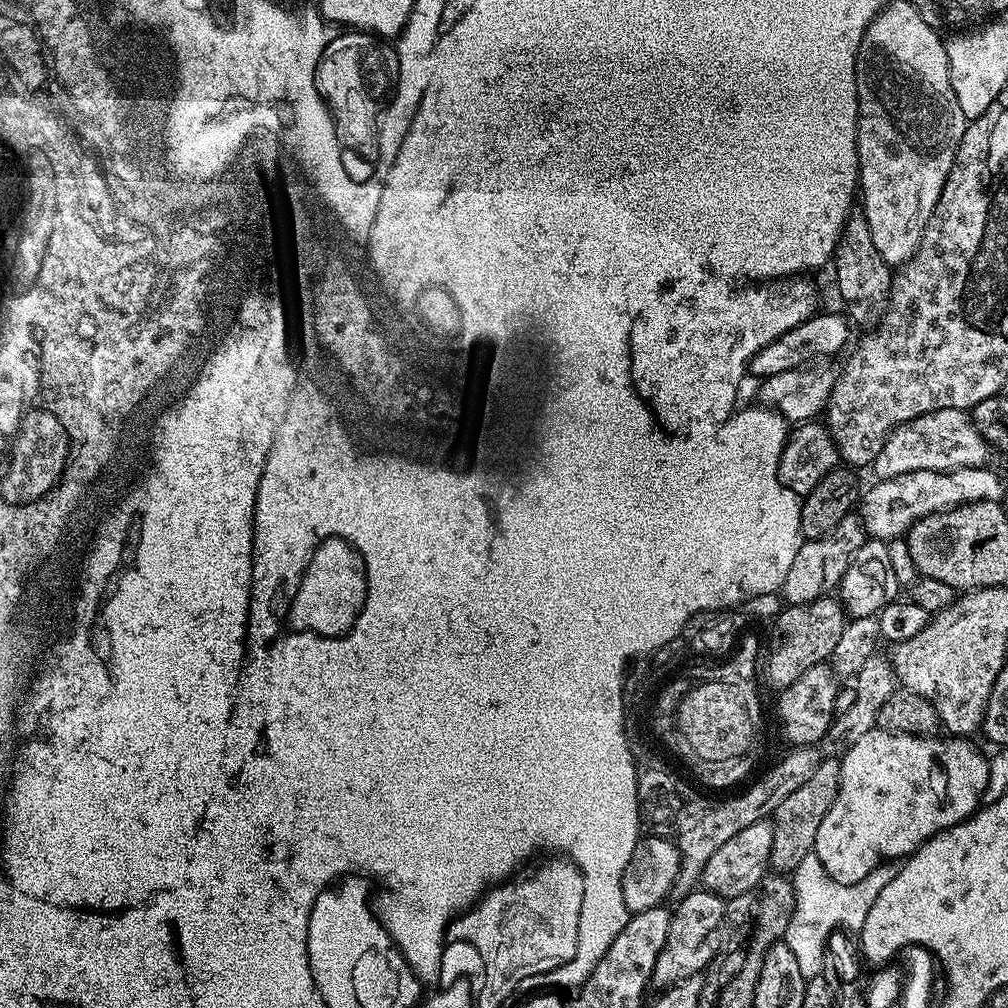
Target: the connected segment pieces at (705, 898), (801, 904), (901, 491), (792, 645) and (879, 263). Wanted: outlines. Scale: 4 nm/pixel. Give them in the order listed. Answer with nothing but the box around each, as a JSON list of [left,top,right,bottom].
[[652,890,728,989],[783,854,896,978],[858,467,1004,541],[768,594,846,690],[835,211,894,330]]

